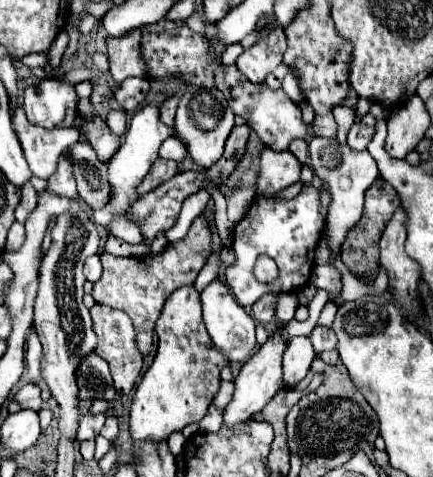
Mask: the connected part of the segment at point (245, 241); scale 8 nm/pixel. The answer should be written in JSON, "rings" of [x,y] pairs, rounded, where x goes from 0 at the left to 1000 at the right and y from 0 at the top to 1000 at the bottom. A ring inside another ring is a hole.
{"rings":[[[702,388],[679,417],[591,413],[570,453],[573,476],[554,476],[536,509],[550,547],[520,568],[522,595],[559,644],[587,639],[587,631],[596,631],[610,614],[679,614],[716,585],[725,560],[725,526],[748,484],[739,396],[730,388]],[[596,535],[619,535],[637,547],[647,568],[642,589],[596,593],[587,585],[582,564]]]}

